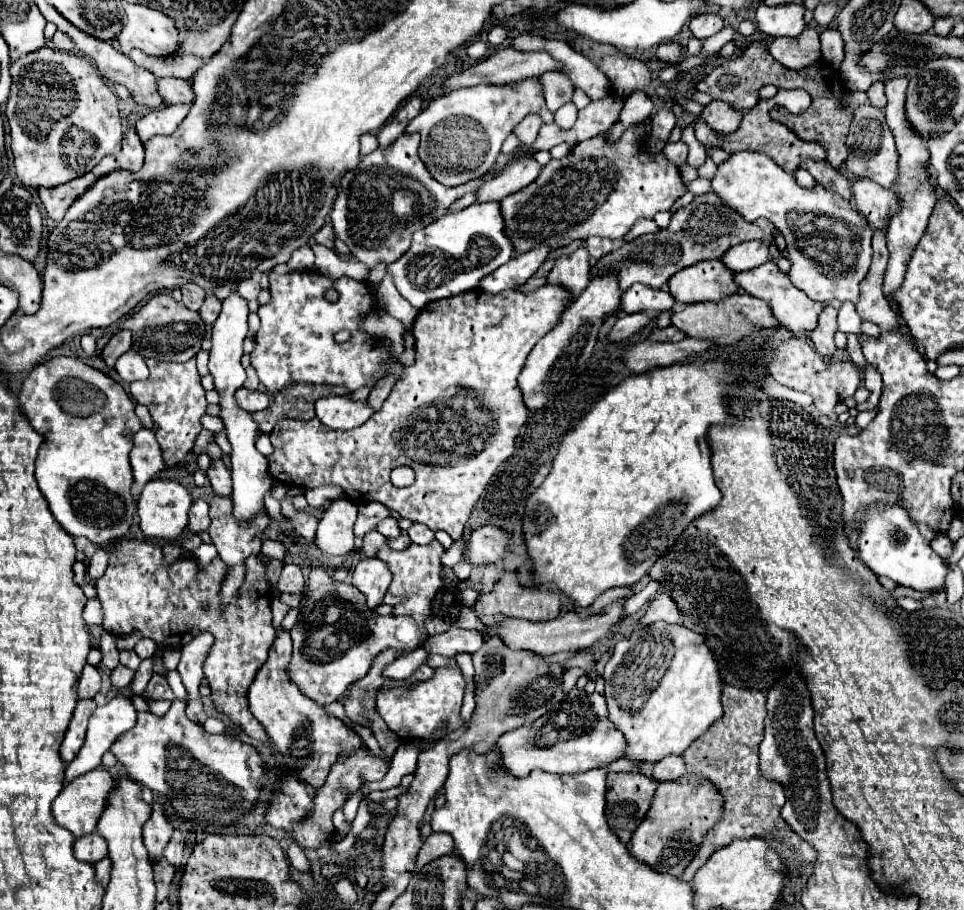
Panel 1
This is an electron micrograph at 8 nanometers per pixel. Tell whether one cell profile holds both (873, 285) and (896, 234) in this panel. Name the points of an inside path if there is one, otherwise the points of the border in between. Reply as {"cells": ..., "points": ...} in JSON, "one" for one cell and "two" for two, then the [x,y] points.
{"cells":"two","points":[[886,229],[886,244],[889,250],[889,262],[885,271],[883,291],[885,297],[887,297],[889,301],[892,301]]}

